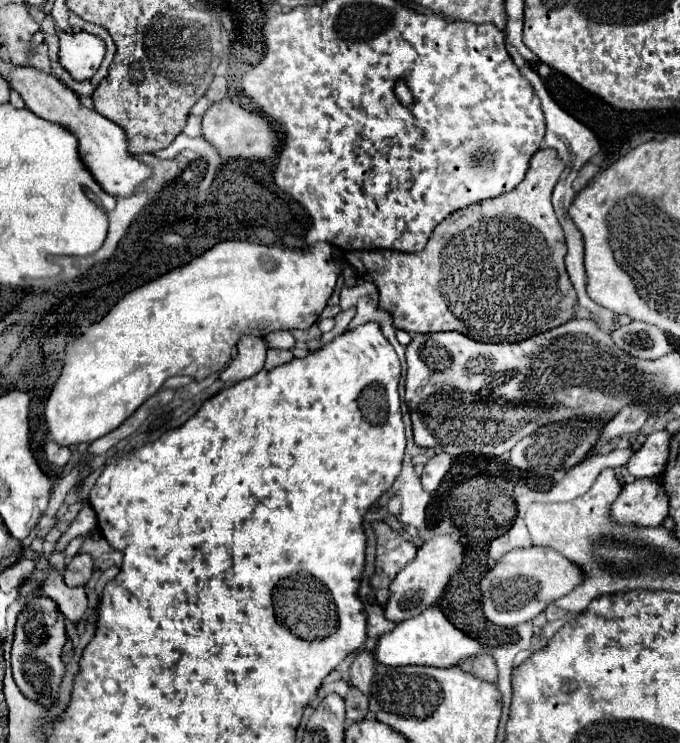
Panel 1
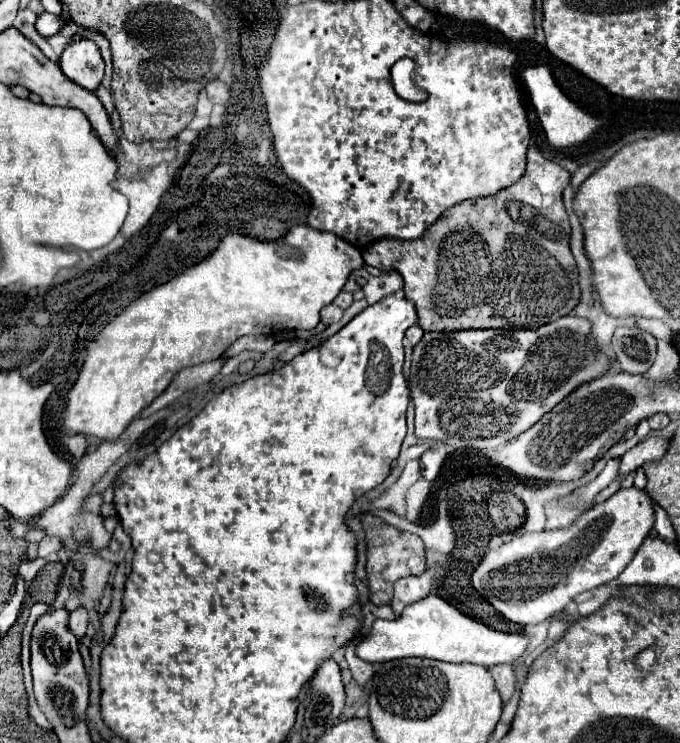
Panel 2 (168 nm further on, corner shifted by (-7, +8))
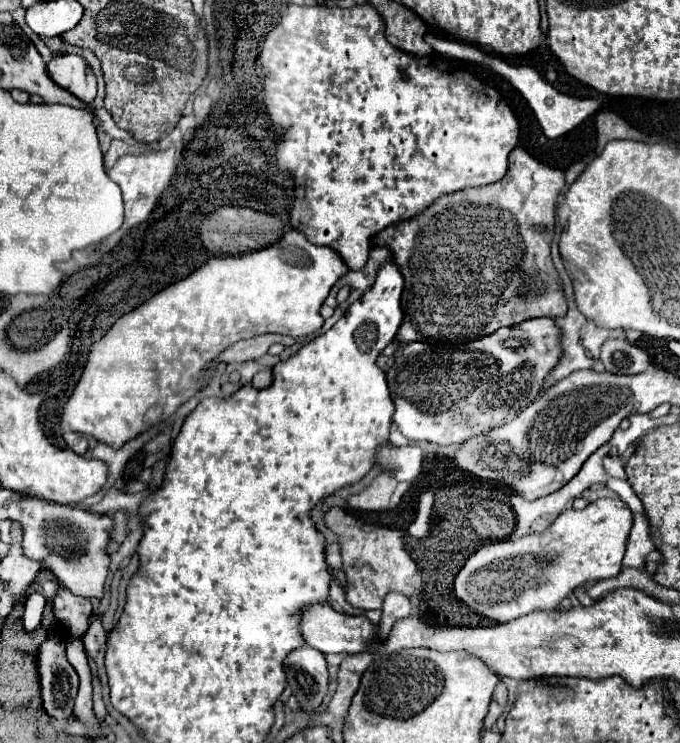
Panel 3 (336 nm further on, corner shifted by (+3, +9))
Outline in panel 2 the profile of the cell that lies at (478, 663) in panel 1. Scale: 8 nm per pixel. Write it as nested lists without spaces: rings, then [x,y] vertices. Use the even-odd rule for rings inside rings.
[[[501,664],[501,666],[495,666],[495,668],[489,668],[489,672],[495,678],[495,684],[497,684],[497,690],[501,694],[503,704],[507,704],[509,698],[513,696],[513,692],[515,692],[515,672],[513,672],[513,666],[511,664]]]

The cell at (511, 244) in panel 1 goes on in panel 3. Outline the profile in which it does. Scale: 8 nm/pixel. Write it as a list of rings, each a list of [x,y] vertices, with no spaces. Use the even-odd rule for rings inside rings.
[[[517,147],[511,151],[509,155],[509,171],[507,175],[495,183],[495,185],[485,185],[485,187],[473,187],[473,189],[461,189],[449,195],[439,197],[431,207],[427,207],[421,215],[403,221],[403,223],[395,223],[391,227],[387,227],[385,231],[381,231],[375,239],[373,239],[373,247],[385,247],[391,253],[391,259],[395,261],[395,265],[399,267],[403,279],[405,279],[405,289],[403,289],[403,325],[397,331],[397,341],[401,343],[411,343],[411,341],[433,341],[433,339],[447,339],[451,343],[461,343],[461,341],[471,341],[483,335],[489,335],[501,327],[511,327],[517,323],[523,323],[527,319],[535,319],[535,317],[561,317],[567,311],[567,299],[563,293],[563,283],[559,279],[559,273],[551,261],[551,241],[553,241],[553,227],[555,227],[555,197],[561,193],[561,189],[565,187],[565,177],[561,169],[553,169],[547,167],[543,163],[539,163],[537,159],[533,159],[525,149]]]

